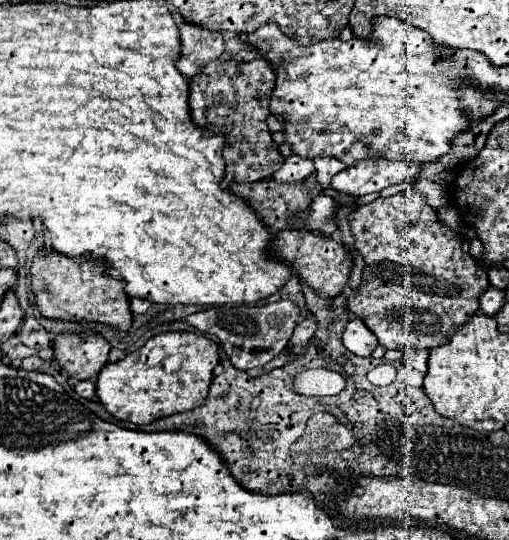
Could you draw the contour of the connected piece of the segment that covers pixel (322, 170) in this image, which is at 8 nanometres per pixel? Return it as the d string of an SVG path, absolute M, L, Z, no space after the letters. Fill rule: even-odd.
M316 157L314 165L316 165L316 181L322 185L322 189L330 189L332 177L346 167L342 161L334 157Z

